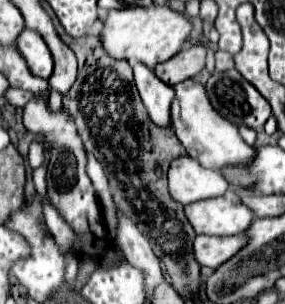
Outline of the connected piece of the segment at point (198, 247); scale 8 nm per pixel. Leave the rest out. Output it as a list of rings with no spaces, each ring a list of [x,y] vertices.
[[[235,234],[235,236],[197,236],[193,242],[195,258],[201,266],[207,268],[219,268],[223,262],[233,258],[243,246],[247,244],[247,234]]]

